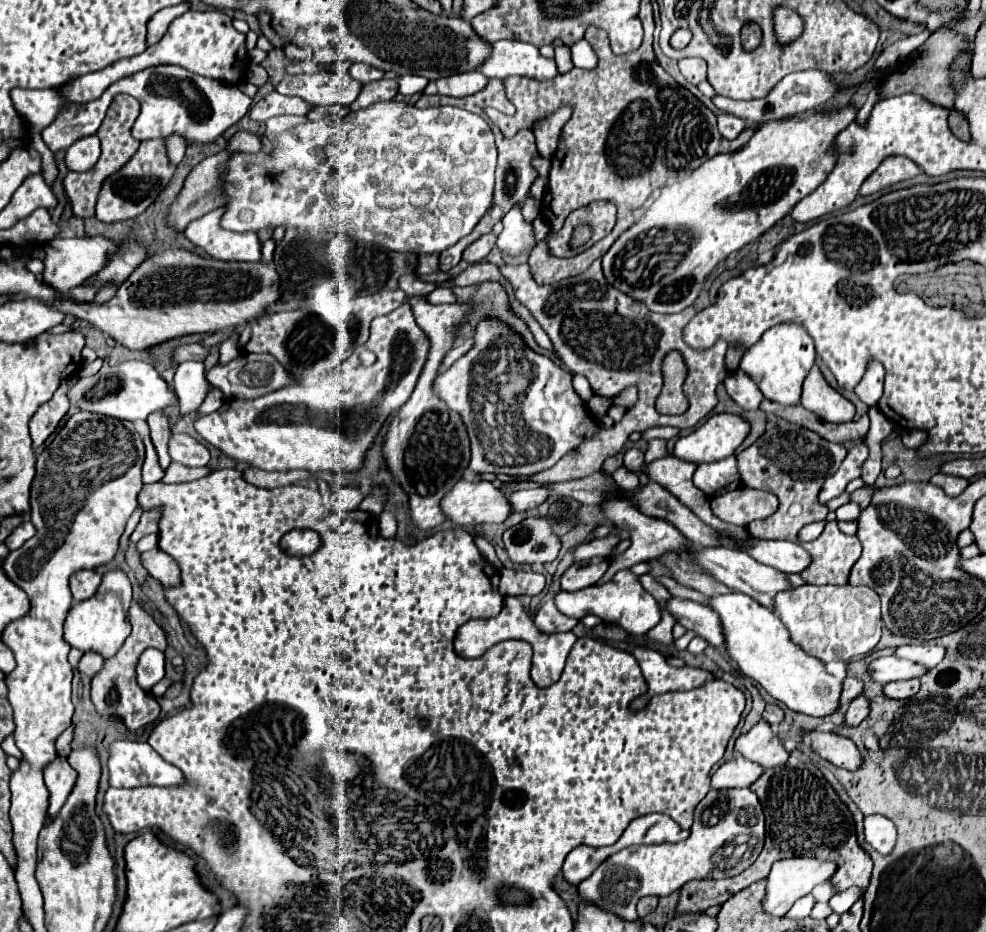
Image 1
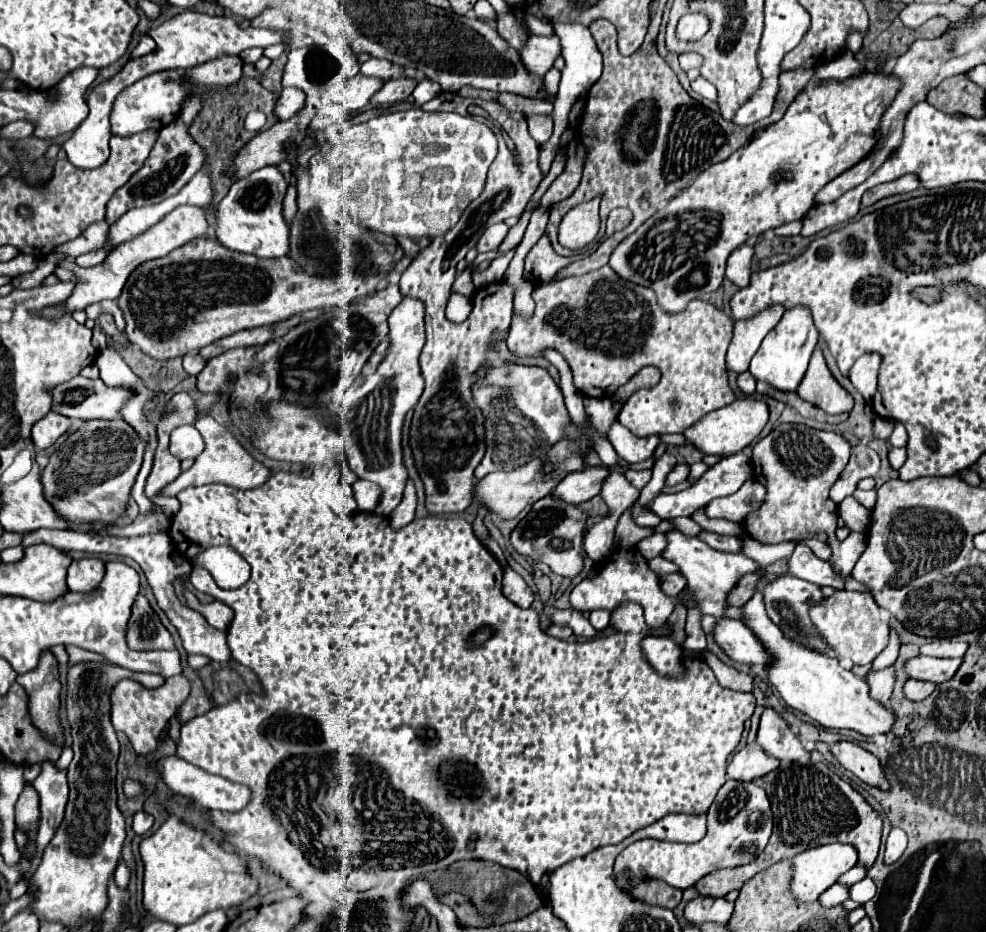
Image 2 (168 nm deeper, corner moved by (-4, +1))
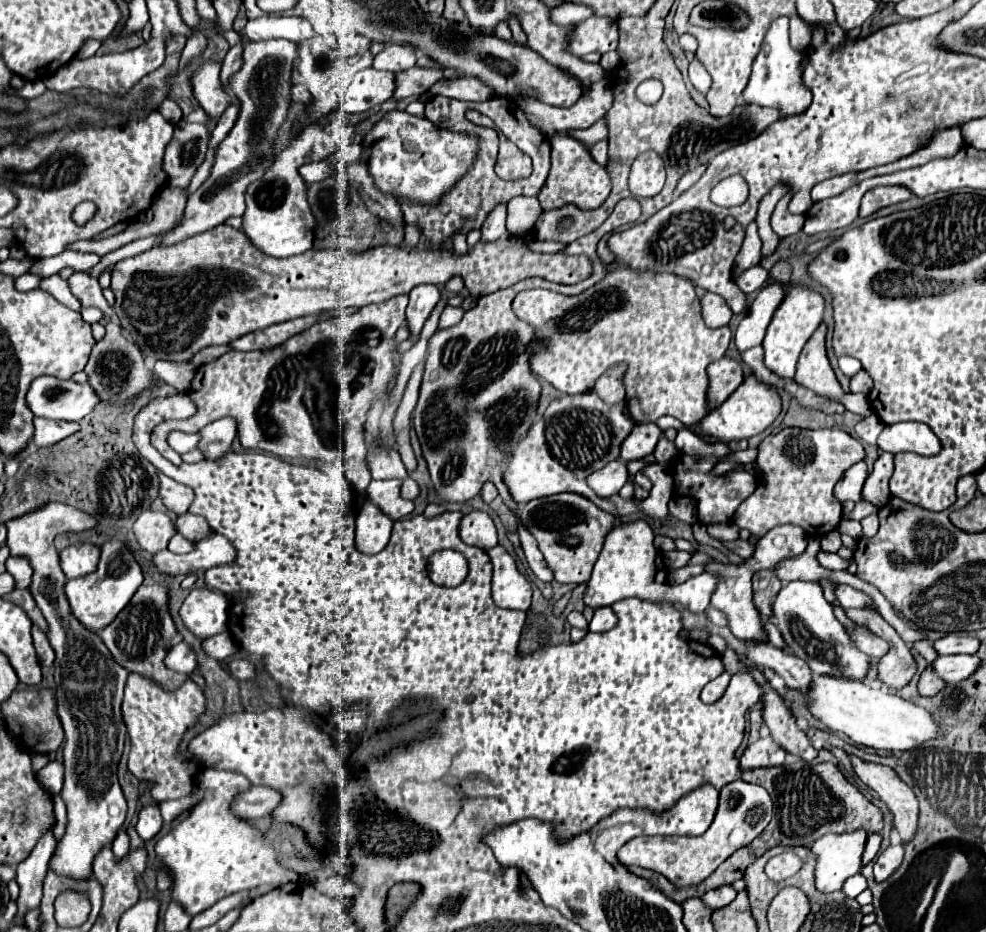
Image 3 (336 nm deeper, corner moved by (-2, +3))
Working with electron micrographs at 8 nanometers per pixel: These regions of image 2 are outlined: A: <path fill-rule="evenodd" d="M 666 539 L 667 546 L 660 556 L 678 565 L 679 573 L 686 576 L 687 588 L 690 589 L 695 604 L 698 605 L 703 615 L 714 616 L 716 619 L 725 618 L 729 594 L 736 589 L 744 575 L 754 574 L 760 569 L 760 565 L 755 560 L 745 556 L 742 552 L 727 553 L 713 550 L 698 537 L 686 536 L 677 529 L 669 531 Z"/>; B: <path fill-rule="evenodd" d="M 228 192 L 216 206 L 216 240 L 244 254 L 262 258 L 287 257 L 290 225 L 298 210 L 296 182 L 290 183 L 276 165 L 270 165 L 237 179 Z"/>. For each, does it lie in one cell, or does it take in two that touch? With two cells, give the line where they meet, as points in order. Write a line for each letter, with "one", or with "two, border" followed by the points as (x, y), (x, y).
A: one
B: two, border (290, 183), (282, 198), (282, 214), (284, 221), (289, 226)

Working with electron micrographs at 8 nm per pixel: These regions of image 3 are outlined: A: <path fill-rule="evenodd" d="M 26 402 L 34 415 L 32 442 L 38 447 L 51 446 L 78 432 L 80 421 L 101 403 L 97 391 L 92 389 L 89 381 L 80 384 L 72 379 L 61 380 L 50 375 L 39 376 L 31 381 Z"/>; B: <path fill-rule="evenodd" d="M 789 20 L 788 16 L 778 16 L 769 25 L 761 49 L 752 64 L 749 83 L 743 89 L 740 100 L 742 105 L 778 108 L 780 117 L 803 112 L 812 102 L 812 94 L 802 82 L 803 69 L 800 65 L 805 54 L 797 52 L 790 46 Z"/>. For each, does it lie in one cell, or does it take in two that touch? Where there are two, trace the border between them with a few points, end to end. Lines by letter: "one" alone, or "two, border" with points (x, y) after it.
A: two, border (34, 417), (40, 416), (55, 420), (77, 421), (79, 423)
B: one

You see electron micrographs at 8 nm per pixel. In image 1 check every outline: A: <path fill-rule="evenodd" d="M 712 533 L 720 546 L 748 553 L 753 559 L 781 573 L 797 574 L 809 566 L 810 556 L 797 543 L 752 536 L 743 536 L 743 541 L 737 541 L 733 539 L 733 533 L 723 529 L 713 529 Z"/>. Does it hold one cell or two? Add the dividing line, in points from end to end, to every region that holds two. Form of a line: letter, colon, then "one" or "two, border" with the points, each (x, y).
A: one

